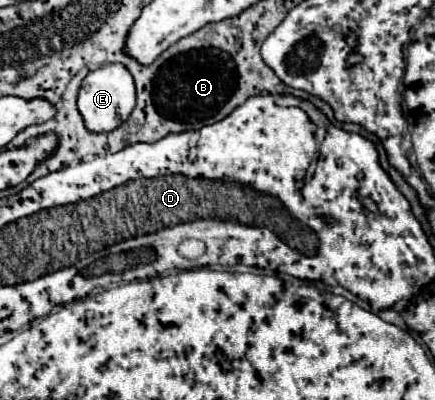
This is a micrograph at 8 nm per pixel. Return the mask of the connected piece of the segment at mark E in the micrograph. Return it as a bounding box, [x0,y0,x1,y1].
[76,63,136,133]

